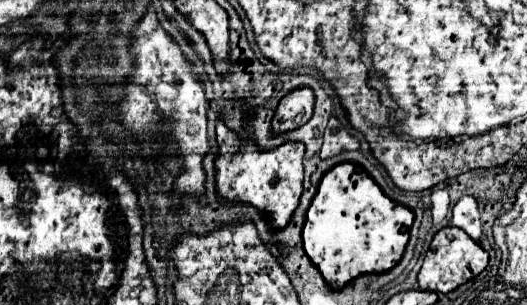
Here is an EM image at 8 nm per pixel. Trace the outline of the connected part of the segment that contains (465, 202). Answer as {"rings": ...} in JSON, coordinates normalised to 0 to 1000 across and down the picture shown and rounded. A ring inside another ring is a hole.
{"rings":[[[877,643],[865,662],[861,702],[858,702],[858,734],[869,741],[869,748],[877,748],[903,793],[915,780],[911,689],[907,689],[907,662],[896,643]]]}

